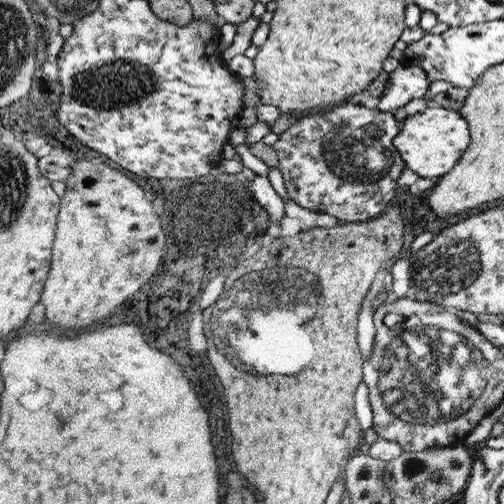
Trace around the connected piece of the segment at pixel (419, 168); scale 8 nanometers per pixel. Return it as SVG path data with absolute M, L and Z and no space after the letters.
M427 107L403 120L403 128L396 136L395 148L399 150L406 168L422 178L446 175L455 168L471 144L470 122L458 111L444 107Z

